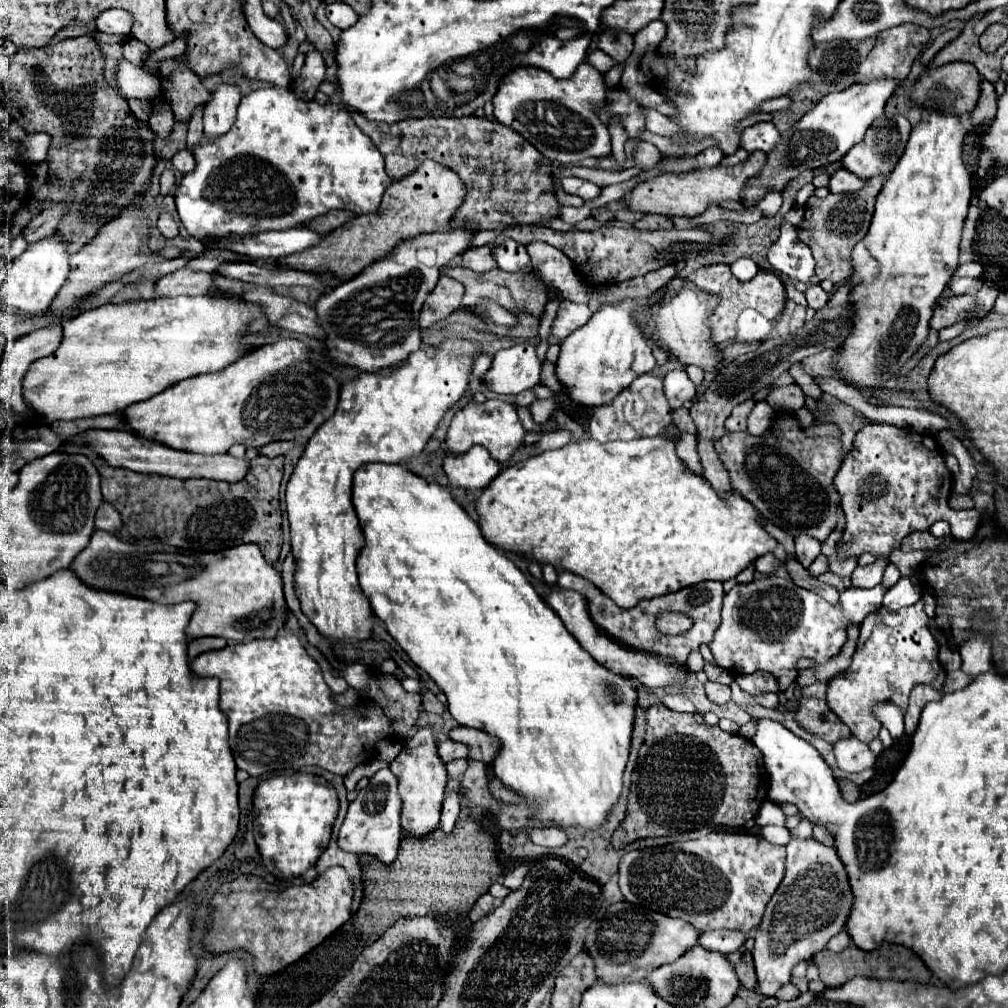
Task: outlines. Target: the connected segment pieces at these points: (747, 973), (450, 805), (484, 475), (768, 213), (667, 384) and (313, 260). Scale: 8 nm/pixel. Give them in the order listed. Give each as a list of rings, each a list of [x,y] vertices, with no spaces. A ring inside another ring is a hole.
[[[749,952],[743,954],[743,960],[739,964],[735,964],[735,970],[737,970],[737,976],[741,980],[741,984],[749,990],[755,990],[757,988],[757,976],[755,976],[755,968],[753,968],[753,958]]]
[[[451,790],[443,800],[443,814],[441,814],[439,828],[443,832],[451,832],[455,822],[457,822],[457,818],[459,818],[459,792]]]
[[[481,446],[467,450],[467,454],[461,454],[459,458],[447,458],[443,470],[451,488],[461,488],[475,494],[485,490],[501,472],[499,464]]]
[[[771,192],[768,193],[755,206],[745,208],[745,210],[758,209],[763,212],[765,217],[771,217],[780,210],[781,205],[782,205],[782,195],[779,192]]]
[[[671,370],[671,372],[667,372],[667,376],[663,380],[663,392],[665,392],[669,406],[679,408],[687,400],[691,400],[697,390],[685,370]]]
[[[425,160],[417,170],[413,170],[401,180],[395,180],[385,190],[381,206],[375,214],[355,216],[347,224],[329,232],[327,238],[319,242],[319,246],[281,258],[279,264],[289,268],[299,268],[299,270],[313,270],[313,272],[329,270],[339,278],[343,276],[353,278],[367,266],[375,264],[377,260],[383,260],[389,254],[393,254],[393,250],[405,240],[411,240],[423,232],[447,230],[447,224],[463,204],[465,196],[467,196],[467,188],[451,168],[435,160]]]

